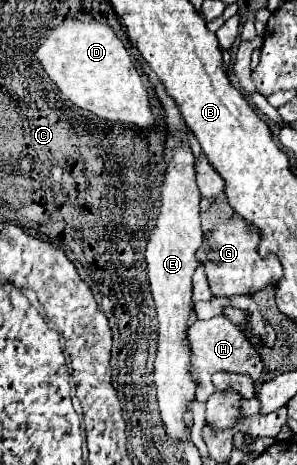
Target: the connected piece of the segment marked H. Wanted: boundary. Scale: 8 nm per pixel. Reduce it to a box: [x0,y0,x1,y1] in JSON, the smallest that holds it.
[187,315,263,401]

